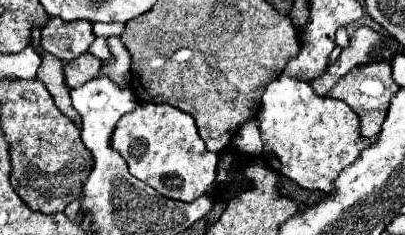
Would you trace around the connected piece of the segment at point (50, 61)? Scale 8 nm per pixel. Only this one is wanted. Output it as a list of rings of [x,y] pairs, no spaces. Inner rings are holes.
[[[34,28],[34,32],[32,32],[32,46],[36,48],[36,52],[40,52],[40,58],[42,58],[36,80],[40,80],[46,86],[46,90],[54,98],[54,104],[58,106],[58,110],[62,110],[64,116],[68,116],[74,124],[80,126],[80,116],[78,116],[78,112],[74,112],[74,106],[70,104],[70,94],[68,94],[70,90],[64,84],[64,72],[62,72],[64,62],[42,50],[40,28]]]

